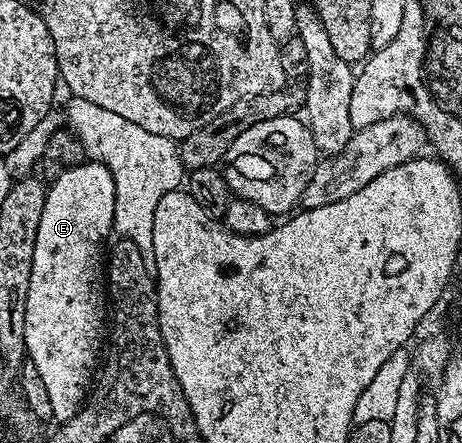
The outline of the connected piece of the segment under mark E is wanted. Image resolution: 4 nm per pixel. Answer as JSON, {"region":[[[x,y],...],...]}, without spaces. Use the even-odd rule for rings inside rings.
{"region":[[[83,162],[72,165],[70,168],[63,168],[49,181],[46,189],[44,214],[40,214],[40,226],[36,229],[36,250],[32,250],[32,278],[28,282],[28,302],[24,310],[24,342],[26,343],[27,357],[34,363],[36,370],[40,373],[40,378],[44,381],[44,390],[48,390],[48,402],[52,406],[54,420],[58,422],[75,416],[82,405],[86,403],[92,381],[96,376],[96,369],[100,364],[100,353],[104,348],[104,324],[102,328],[102,319],[105,316],[107,319],[108,316],[108,293],[104,283],[104,249],[108,244],[106,235],[111,235],[114,226],[113,210],[115,206],[116,186],[113,182],[113,176],[101,163]]]}

